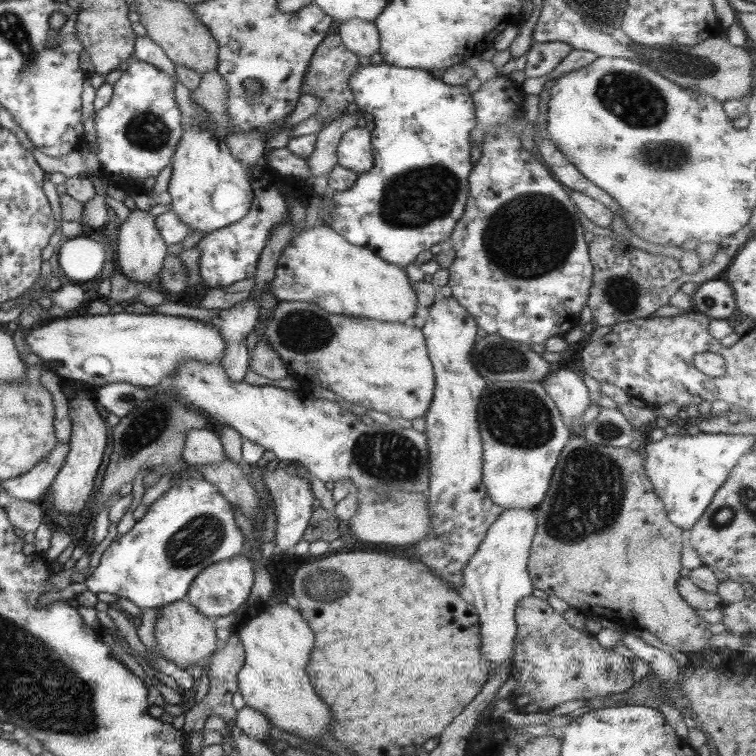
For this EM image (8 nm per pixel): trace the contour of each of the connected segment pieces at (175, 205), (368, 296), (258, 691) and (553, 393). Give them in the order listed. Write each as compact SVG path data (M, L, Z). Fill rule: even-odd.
M190 121L183 126L183 136L179 141L174 157L172 158L172 177L167 191L171 194L170 210L178 216L181 222L193 231L212 233L239 222L250 210L254 190L250 186L250 173L230 154L226 138L222 139L211 130L209 125L200 125L197 121Z
M322 225L308 230L306 228L296 239L292 238L292 242L282 250L276 262L276 276L272 278L266 291L279 301L307 302L322 307L330 314L374 318L380 322L411 323L418 308L418 299L405 268L382 260L367 248L348 243L333 229Z
M286 603L264 606L255 616L242 620L242 624L239 624L238 627L236 635L244 646L245 662L238 672L237 681L239 691L246 701L246 707L260 712L270 720L273 726L286 730L288 734L314 742L324 736L328 738L332 712L322 702L322 698L316 694L314 686L310 684L308 673L306 673L306 664L310 662L310 652L314 648L314 632L310 630L310 625L301 616L300 611L293 610Z
M557 365L554 371L542 380L542 385L546 394L556 403L567 425L571 425L574 420L580 422L578 418L590 406L590 392L576 372L572 372L568 368L559 368Z

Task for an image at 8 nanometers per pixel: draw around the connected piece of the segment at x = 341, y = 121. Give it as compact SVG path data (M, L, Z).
M344 112L316 135L314 153L307 160L314 177L327 177L332 173L338 165L338 144L342 141L344 132L357 127L360 117Z

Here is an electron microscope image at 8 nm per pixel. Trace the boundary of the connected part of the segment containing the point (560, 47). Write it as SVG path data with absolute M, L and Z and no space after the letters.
M538 42L527 52L525 66L526 77L540 77L551 72L572 52L572 46L566 42Z

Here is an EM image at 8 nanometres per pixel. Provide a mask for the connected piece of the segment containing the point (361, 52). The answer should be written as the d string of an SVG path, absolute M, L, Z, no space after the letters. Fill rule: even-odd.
M368 20L340 22L338 34L344 46L358 56L372 56L380 50L380 35L377 26Z

